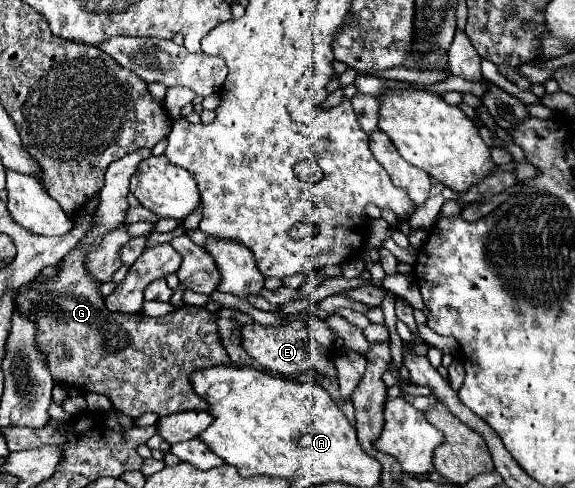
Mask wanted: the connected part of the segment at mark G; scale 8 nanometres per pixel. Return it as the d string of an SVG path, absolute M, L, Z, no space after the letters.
M137 149L123 159L109 165L105 175L105 185L99 191L99 205L93 211L93 225L85 233L85 237L75 245L75 249L69 251L57 265L57 273L53 277L39 275L39 283L27 283L17 289L17 311L19 315L27 317L35 325L35 339L37 349L45 355L45 363L49 367L49 373L57 385L71 387L81 393L103 393L111 399L113 407L131 419L141 417L143 413L155 413L159 417L181 413L181 411L207 411L209 403L199 397L193 389L193 383L189 375L193 371L201 371L207 367L217 365L231 365L231 359L223 345L219 343L217 325L215 325L215 313L205 311L205 307L193 307L185 305L179 311L173 311L165 317L147 317L139 313L113 313L105 305L105 297L101 295L101 281L97 281L87 269L85 261L87 255L101 245L103 237L115 229L119 229L125 223L125 215L129 209L127 195L129 195L129 179L137 171L139 163L151 157L151 149Z

